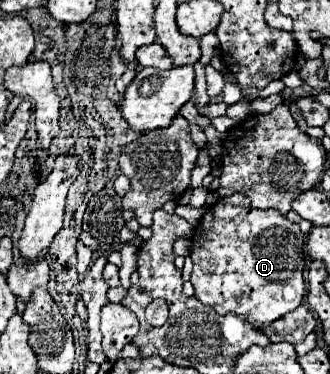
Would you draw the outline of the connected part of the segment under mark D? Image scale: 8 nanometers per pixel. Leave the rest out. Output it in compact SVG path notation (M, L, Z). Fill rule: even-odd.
M230 195L218 199L216 205L208 207L196 225L190 257L194 261L192 269L192 285L196 289L194 297L204 305L210 305L218 315L236 313L242 315L252 327L260 329L276 321L278 317L294 311L302 305L306 283L304 283L304 233L298 223L288 221L278 211L260 211L250 207L250 199L246 195Z

